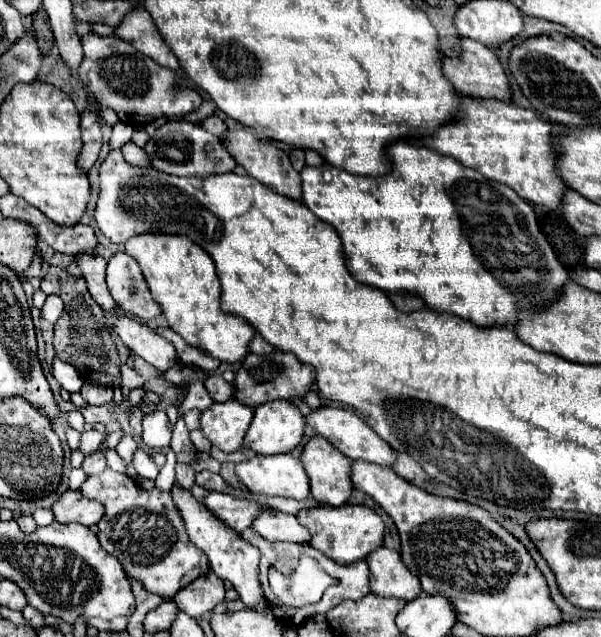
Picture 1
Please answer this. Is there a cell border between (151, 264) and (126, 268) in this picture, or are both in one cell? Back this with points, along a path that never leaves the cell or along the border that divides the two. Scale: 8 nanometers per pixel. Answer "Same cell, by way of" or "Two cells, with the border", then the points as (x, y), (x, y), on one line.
Two cells, with the border (125, 252), (131, 255), (132, 258), (135, 258), (136, 262), (141, 266), (149, 289), (155, 301), (161, 306), (162, 314)

